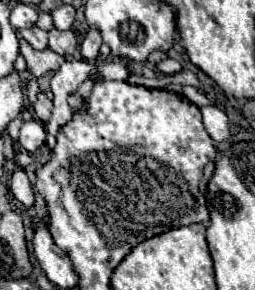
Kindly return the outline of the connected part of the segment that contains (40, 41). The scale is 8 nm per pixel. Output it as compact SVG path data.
M28 27L28 29L22 29L20 31L22 37L34 47L34 49L46 49L48 47L48 33L42 31L40 27Z

